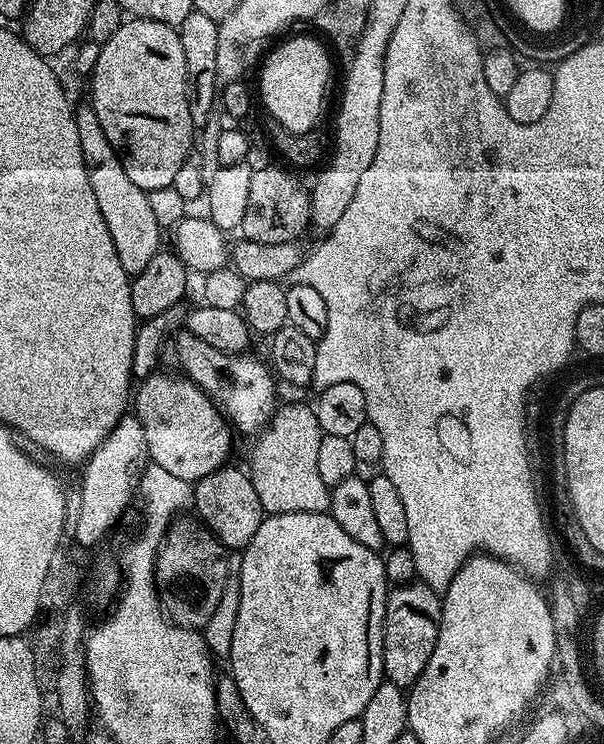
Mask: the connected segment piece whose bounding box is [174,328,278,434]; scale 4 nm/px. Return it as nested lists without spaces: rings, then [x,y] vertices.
[[[186,328],[179,329],[175,339],[178,360],[183,368],[181,371],[207,393],[236,430],[238,428],[242,432],[256,434],[271,421],[278,406],[277,381],[265,361],[263,363],[258,357],[250,355],[250,352],[222,352]]]

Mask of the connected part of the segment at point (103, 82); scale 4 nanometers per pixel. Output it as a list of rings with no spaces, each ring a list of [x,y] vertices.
[[[125,19],[118,30],[110,34],[105,44],[100,45],[90,81],[90,105],[98,116],[106,138],[119,153],[127,177],[146,193],[172,186],[182,162],[186,162],[194,148],[194,125],[188,105],[186,54],[182,54],[179,31],[173,25],[157,20]]]

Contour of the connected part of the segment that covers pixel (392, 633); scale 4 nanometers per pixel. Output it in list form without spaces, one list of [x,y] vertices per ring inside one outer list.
[[[422,580],[409,581],[389,591],[385,608],[383,648],[384,674],[387,681],[403,690],[416,684],[437,644],[441,607],[442,600],[437,591]]]

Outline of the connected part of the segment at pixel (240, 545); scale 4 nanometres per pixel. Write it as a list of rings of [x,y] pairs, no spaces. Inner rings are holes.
[[[223,466],[213,473],[206,474],[202,479],[194,484],[194,512],[197,517],[215,534],[224,545],[225,549],[243,550],[248,547],[248,543],[258,534],[258,526],[265,518],[265,510],[262,502],[258,502],[258,490],[254,490],[254,482],[247,471],[240,468],[230,468]]]

